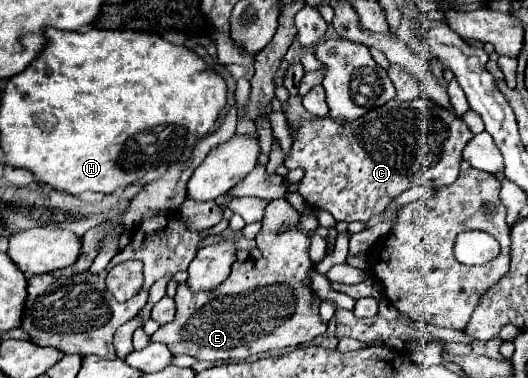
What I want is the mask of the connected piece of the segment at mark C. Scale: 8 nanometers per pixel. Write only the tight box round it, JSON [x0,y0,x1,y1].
[285,97,473,223]

